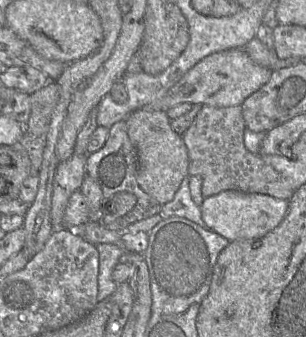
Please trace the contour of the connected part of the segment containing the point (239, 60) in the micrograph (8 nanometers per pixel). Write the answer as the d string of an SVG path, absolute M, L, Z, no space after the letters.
M242 48L224 50L209 55L192 67L167 93L152 105L139 110L166 111L181 103L231 107L244 102L268 82L272 70L256 64Z

